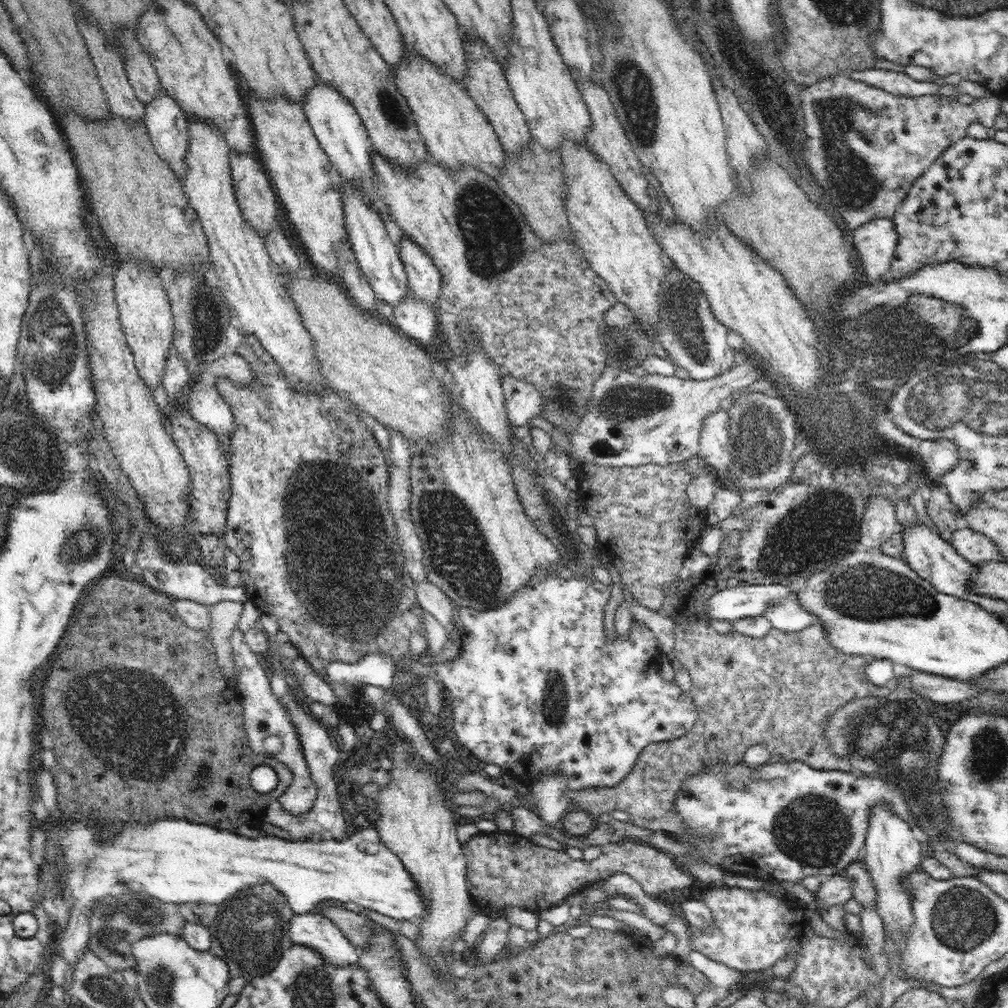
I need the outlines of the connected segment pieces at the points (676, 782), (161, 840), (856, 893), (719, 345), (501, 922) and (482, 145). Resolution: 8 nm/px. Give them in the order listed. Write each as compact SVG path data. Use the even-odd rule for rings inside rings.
M679 614L673 617L672 636L674 639L673 656L684 665L690 673L692 682L688 691L699 712L698 720L692 730L674 742L664 742L666 752L656 752L660 758L652 762L642 762L642 756L636 761L634 768L624 777L624 780L611 787L602 789L584 789L570 791L571 804L581 806L586 812L595 816L599 813L609 813L619 808L630 814L630 823L646 828L646 830L676 832L679 822L673 818L672 798L688 772L700 772L702 768L727 760L740 762L743 760L746 746L764 744L772 753L784 755L784 760L800 760L816 770L843 770L848 761L842 762L826 749L822 737L822 722L828 714L836 710L848 700L854 698L886 696L890 686L878 686L872 683L866 674L864 658L850 657L838 652L824 640L820 622L811 622L810 626L796 631L770 629L763 637L750 637L731 630L725 634L718 633L710 622L701 614L696 618L692 614Z
M33 809L30 810L32 813L31 819L31 826L30 830L28 830L28 835L30 835L30 841L32 840L33 832L40 832L40 834L44 834L44 842L42 842L42 856L46 866L50 866L52 864L59 867L59 875L63 876L63 872L65 874L65 884L72 890L72 908L69 908L69 920L66 922L67 931L65 932L64 936L61 937L61 946L64 958L69 962L71 966L74 965L74 960L76 960L76 956L84 950L84 946L87 946L90 942L91 937L91 918L86 916L88 911L92 910L92 904L94 902L98 902L98 900L102 900L104 896L122 896L122 895L129 895L129 894L138 894L138 893L146 893L158 900L161 900L165 903L175 903L177 906L180 903L185 902L195 902L195 903L209 903L209 904L217 904L220 906L223 900L226 898L233 896L239 896L239 891L242 888L246 888L248 886L252 886L254 882L258 882L258 880L269 880L278 890L281 890L283 894L288 897L289 903L291 904L293 913L296 916L302 916L308 913L312 913L314 910L314 906L318 904L320 901L324 900L339 900L342 903L345 902L356 902L356 904L360 904L364 908L368 908L370 910L374 910L374 912L379 912L380 914L384 914L384 916L390 916L390 918L394 918L394 920L406 922L414 922L418 924L422 924L429 915L429 902L425 899L425 896L422 894L421 888L419 884L415 881L415 878L412 876L412 873L404 866L400 857L386 846L386 843L380 838L378 829L374 825L368 825L366 828L361 828L359 831L356 831L351 837L342 838L340 840L336 840L334 838L321 838L320 840L304 840L304 841L294 841L294 840L286 840L279 837L267 837L261 835L257 839L251 839L243 837L242 835L232 834L232 832L226 832L226 830L214 830L214 828L210 828L210 826L200 826L200 824L194 824L194 822L188 822L188 820L176 820L176 818L166 818L166 820L156 820L156 822L152 822L152 824L140 824L140 822L124 822L120 828L118 828L118 832L114 832L112 836L110 836L110 828L108 828L108 832L106 832L106 836L102 834L102 830L106 830L106 826L110 824L110 820L106 820L106 818L98 817L98 818L86 818L86 820L82 820L82 818L78 818L76 816L76 820L72 820L72 816L68 816L68 814L60 814L56 820L50 820L49 817L46 817L43 820L36 820L34 817Z
M865 857L848 862L848 866L844 866L837 876L844 877L848 890L852 891L852 898L864 910L876 910L879 914L879 891L876 890L875 878L872 878Z
M670 260L660 276L656 290L658 327L652 344L658 343L668 354L669 360L689 372L689 378L703 381L718 376L733 364L734 349L728 345L729 328L720 322L712 310L703 286Z
M502 916L491 920L478 941L478 960L492 961L499 957L507 942L511 924Z
M402 40L403 50L398 63L391 66L391 74L393 75L396 89L406 99L406 103L411 109L417 130L424 139L425 145L429 150L429 154L436 162L443 162L444 166L458 166L458 164L475 164L491 177L494 177L496 168L502 164L504 160L503 144L499 136L495 132L494 126L490 123L488 115L482 111L478 103L472 99L472 96L462 82L458 83L450 73L446 73L446 69L436 65L424 55L412 50Z

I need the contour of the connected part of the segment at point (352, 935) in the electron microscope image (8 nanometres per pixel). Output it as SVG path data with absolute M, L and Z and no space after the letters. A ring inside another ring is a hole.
M332 906L328 910L320 910L318 915L331 920L343 935L357 946L364 946L366 942L366 919L360 914L343 907Z

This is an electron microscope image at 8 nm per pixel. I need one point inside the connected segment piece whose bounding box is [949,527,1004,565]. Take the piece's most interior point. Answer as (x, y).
(973, 547)

